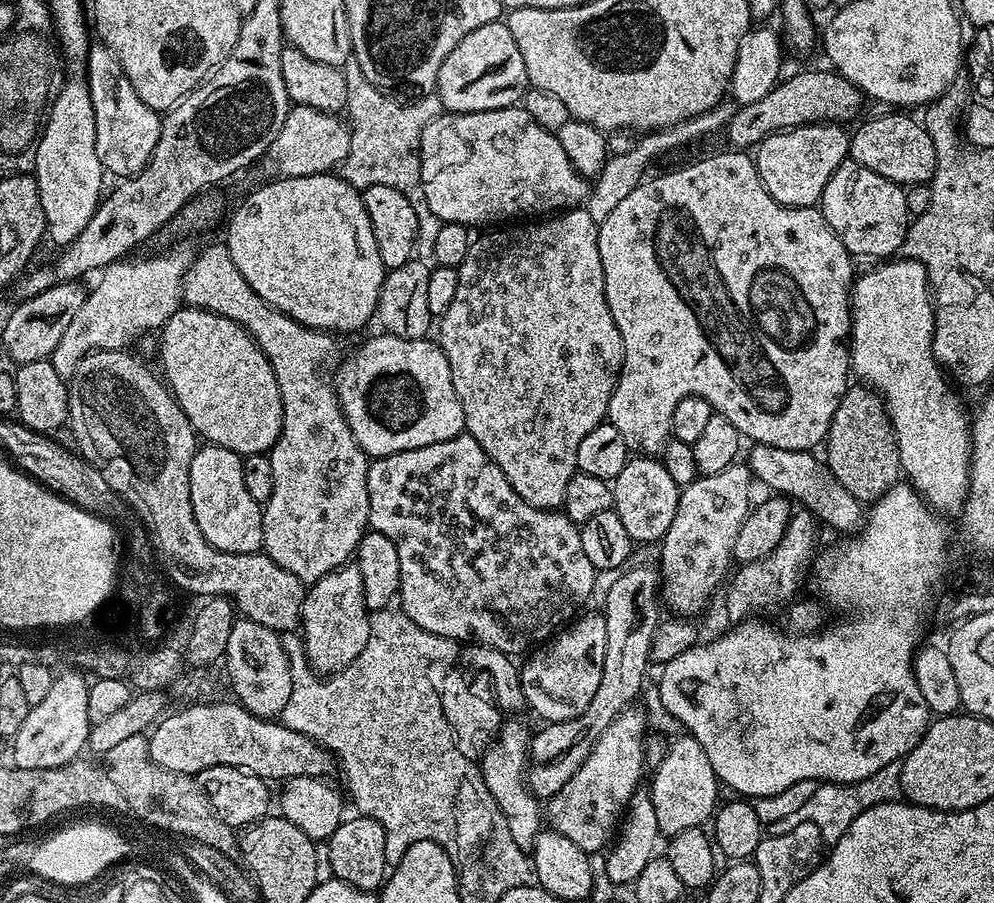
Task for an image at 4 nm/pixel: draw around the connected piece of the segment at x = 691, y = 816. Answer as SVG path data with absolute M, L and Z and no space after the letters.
M680 734L676 740L671 739L664 758L653 770L648 789L661 835L671 838L682 830L701 827L715 815L720 783L710 765L710 758L693 736Z

